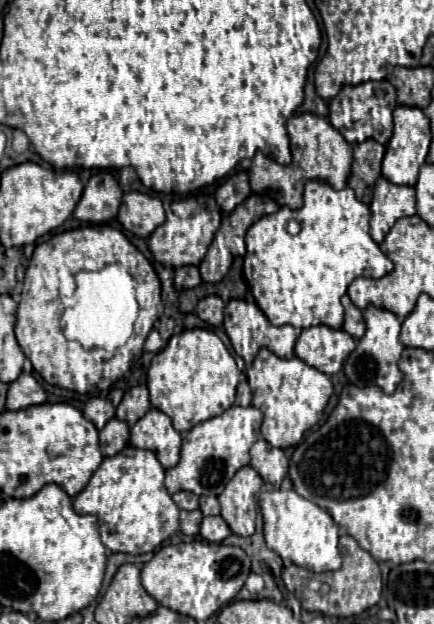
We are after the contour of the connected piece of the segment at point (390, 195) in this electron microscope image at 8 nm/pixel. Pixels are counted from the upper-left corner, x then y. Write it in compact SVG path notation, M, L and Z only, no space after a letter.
M380 176L374 186L370 212L370 234L380 244L398 218L416 214L416 192L412 186L398 186Z

